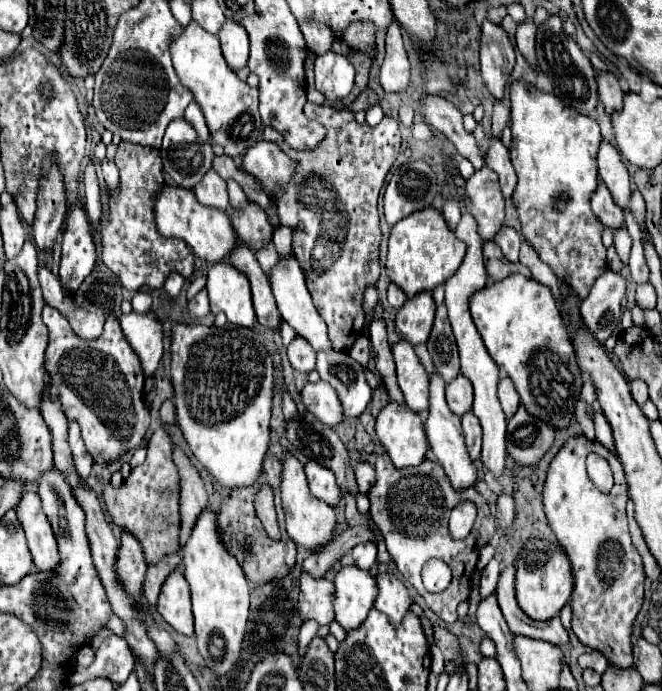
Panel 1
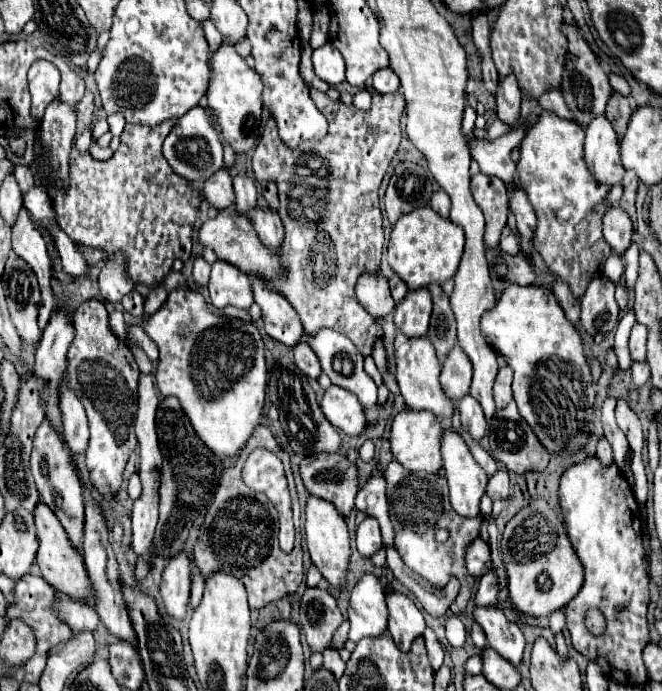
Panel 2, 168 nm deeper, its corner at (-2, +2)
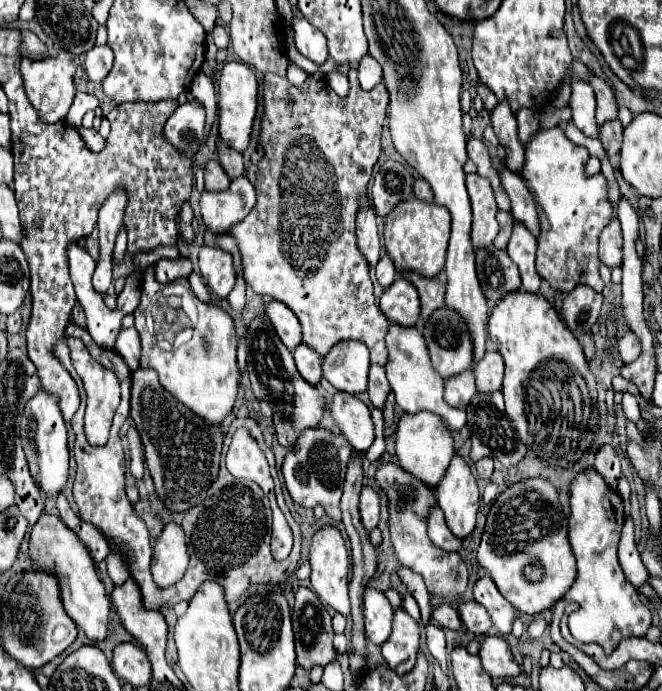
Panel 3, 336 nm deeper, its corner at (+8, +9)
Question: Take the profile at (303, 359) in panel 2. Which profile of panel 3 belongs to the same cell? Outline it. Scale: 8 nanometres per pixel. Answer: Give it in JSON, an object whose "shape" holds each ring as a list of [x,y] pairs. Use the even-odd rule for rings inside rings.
{"shape":[[[300,344],[294,350],[294,360],[296,360],[300,376],[306,382],[310,382],[312,386],[320,384],[320,380],[322,380],[322,358],[320,358],[320,354],[312,352],[312,348],[308,348],[306,344]]]}

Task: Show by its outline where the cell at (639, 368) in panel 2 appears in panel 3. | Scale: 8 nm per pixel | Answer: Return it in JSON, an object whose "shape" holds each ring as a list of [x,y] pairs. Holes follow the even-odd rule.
{"shape":[[[626,332],[620,340],[618,340],[618,352],[620,352],[620,358],[624,364],[636,360],[636,356],[640,354],[640,340],[634,332]]]}

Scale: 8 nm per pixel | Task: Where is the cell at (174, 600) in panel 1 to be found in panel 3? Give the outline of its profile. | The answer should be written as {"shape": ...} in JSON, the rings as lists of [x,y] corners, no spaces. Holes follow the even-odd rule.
{"shape":[[[168,522],[152,548],[152,560],[150,560],[152,578],[160,588],[168,588],[184,576],[186,566],[188,566],[188,550],[184,530],[176,522]]]}

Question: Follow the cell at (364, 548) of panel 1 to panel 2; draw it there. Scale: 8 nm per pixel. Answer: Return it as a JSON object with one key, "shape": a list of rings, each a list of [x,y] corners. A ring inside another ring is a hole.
{"shape":[[[366,517],[356,531],[356,545],[358,551],[364,559],[370,559],[380,547],[382,547],[382,535],[380,535],[380,527],[376,523],[376,519]]]}

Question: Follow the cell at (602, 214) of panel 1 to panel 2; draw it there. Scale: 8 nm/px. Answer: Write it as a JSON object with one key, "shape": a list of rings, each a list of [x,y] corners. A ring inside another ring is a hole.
{"shape":[[[610,207],[602,219],[602,227],[604,227],[604,239],[608,241],[612,251],[622,255],[628,249],[634,233],[628,213],[620,207]]]}

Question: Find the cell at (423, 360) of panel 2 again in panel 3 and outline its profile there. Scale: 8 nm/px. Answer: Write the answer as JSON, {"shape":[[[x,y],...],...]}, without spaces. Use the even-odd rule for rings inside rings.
{"shape":[[[392,324],[386,334],[386,348],[388,348],[390,356],[388,356],[388,362],[384,368],[386,368],[386,376],[392,386],[392,392],[396,394],[396,404],[400,406],[400,410],[404,410],[408,414],[428,410],[428,412],[438,414],[450,426],[450,430],[460,430],[466,424],[466,412],[446,404],[444,380],[432,368],[424,336],[418,332],[418,328],[404,328],[404,326]]]}

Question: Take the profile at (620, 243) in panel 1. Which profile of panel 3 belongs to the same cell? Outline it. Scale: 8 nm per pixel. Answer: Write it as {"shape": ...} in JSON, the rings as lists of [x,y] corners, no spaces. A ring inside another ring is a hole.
{"shape":[[[624,392],[624,398],[622,398],[622,410],[626,414],[628,420],[632,420],[634,424],[642,424],[642,418],[640,418],[640,410],[638,410],[638,404],[636,404],[636,398],[628,392]]]}

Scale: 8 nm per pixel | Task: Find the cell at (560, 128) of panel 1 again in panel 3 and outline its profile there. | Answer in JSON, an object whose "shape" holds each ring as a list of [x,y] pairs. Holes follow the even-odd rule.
{"shape":[[[562,128],[540,130],[526,146],[526,164],[522,180],[536,200],[540,214],[540,240],[538,240],[538,274],[560,292],[570,292],[574,286],[584,284],[602,292],[600,278],[598,236],[612,220],[612,204],[608,202],[608,184],[602,174],[586,176],[586,160],[590,152],[570,142]]]}

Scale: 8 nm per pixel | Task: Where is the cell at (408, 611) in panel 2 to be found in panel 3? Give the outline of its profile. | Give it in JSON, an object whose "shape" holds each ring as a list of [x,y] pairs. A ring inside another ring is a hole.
{"shape":[[[404,610],[394,614],[394,628],[388,642],[382,646],[382,654],[386,664],[398,674],[408,674],[418,656],[418,640],[420,640],[420,626],[412,620]]]}

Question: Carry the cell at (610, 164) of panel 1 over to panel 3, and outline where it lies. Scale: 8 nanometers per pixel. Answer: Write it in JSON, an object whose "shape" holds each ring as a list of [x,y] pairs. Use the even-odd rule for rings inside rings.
{"shape":[[[578,76],[572,78],[572,94],[570,94],[570,110],[572,110],[572,122],[576,124],[576,128],[586,134],[586,136],[598,136],[598,128],[596,128],[596,118],[594,118],[594,108],[596,108],[596,100],[594,100],[594,90],[588,82],[580,80]]]}

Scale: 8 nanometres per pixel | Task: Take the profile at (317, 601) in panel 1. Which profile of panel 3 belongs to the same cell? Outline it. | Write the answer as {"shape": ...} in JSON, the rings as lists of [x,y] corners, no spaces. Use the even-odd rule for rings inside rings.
{"shape":[[[300,588],[296,592],[296,602],[292,610],[292,622],[294,622],[294,634],[296,634],[296,664],[304,670],[312,670],[314,666],[328,666],[336,660],[336,650],[332,646],[332,624],[330,614],[320,602],[320,598],[310,588]]]}

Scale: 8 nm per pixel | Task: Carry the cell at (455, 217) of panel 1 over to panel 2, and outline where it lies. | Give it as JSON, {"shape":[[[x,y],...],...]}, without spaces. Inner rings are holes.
{"shape":[[[436,191],[436,193],[432,195],[430,207],[432,207],[432,209],[440,215],[440,217],[448,219],[448,217],[450,217],[450,207],[452,207],[452,201],[450,201],[450,197],[448,197],[444,191]]]}

